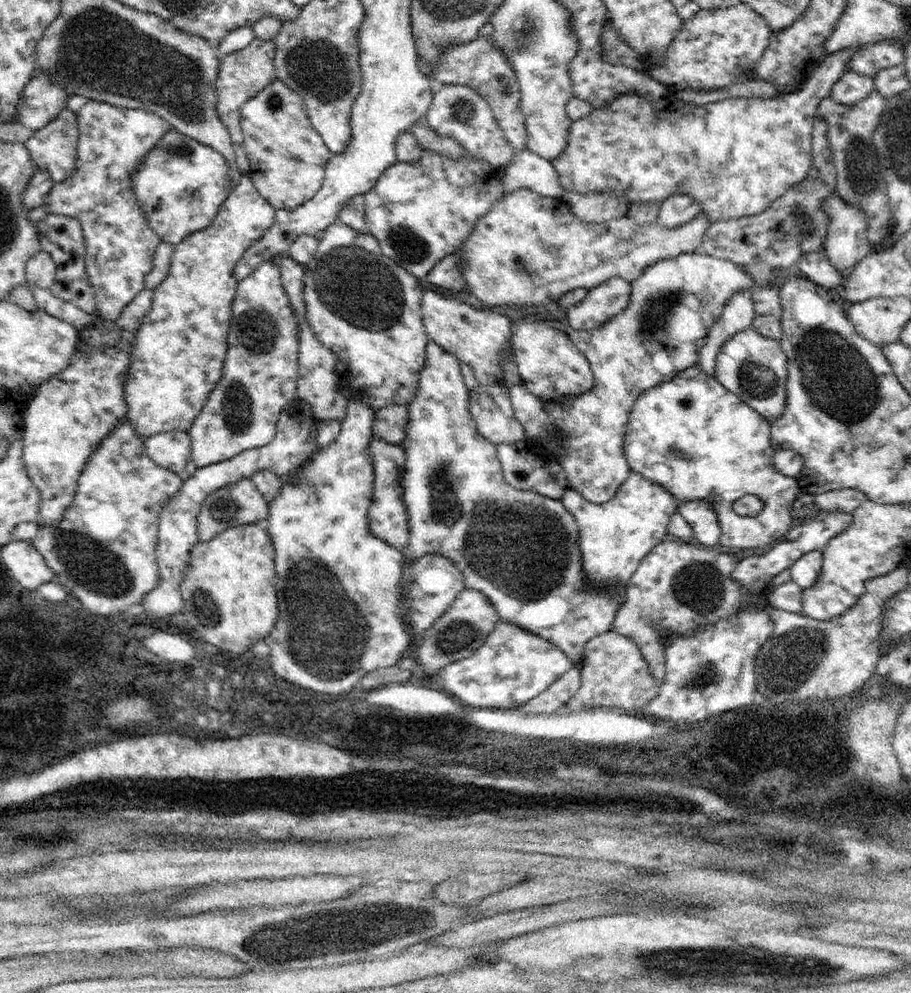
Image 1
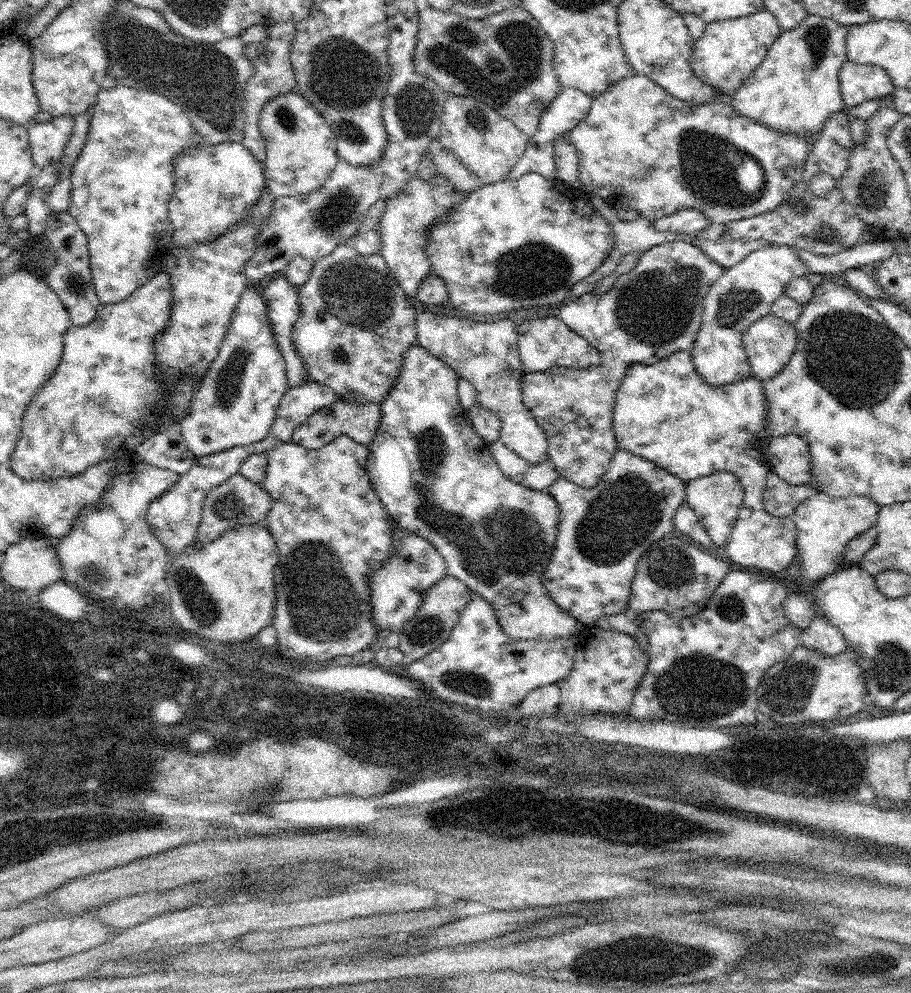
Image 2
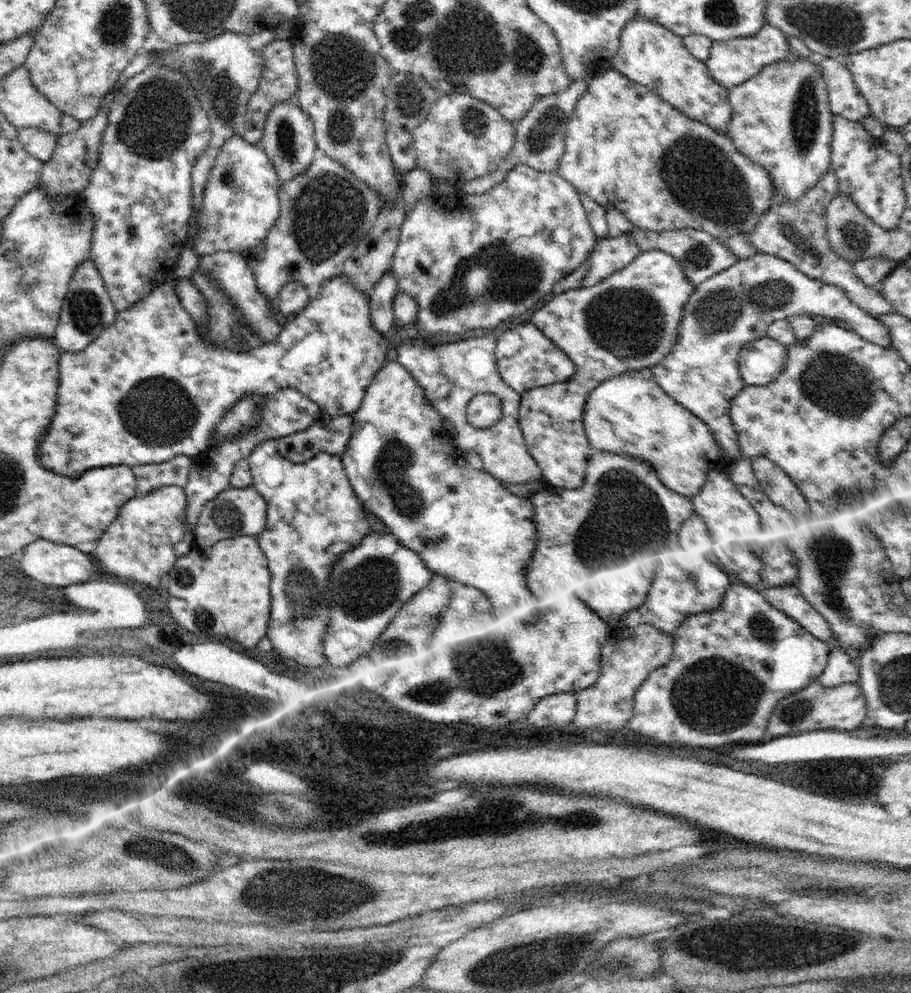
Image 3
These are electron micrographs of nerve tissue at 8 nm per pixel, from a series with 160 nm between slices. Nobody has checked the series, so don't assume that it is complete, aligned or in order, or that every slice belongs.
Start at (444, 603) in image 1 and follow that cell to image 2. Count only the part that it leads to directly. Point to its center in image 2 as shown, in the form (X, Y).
(398, 588)

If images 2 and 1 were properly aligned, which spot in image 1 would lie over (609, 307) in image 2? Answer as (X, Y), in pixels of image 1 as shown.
(605, 320)

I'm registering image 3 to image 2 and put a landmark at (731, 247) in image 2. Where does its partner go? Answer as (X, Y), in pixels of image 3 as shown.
(714, 263)

